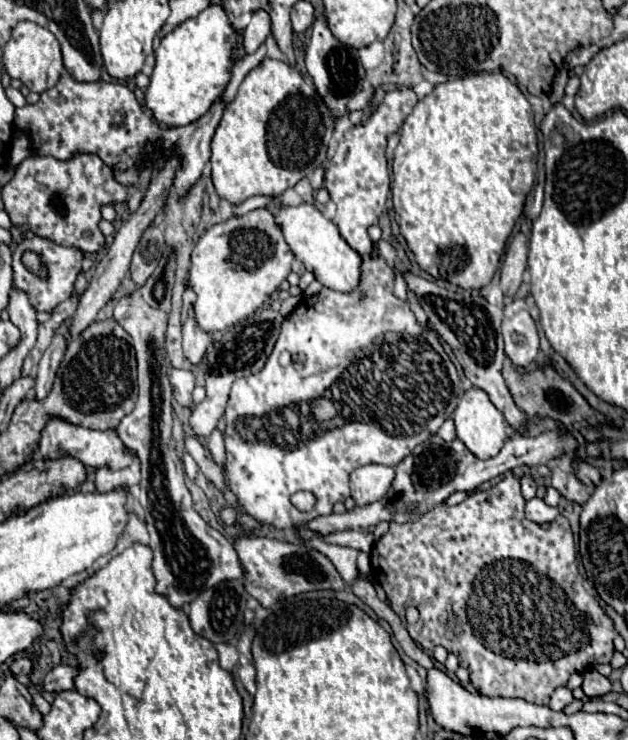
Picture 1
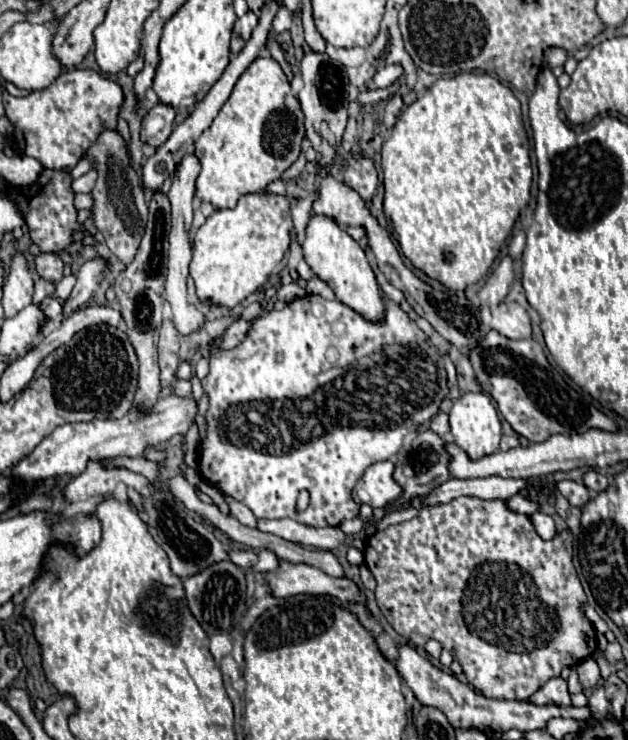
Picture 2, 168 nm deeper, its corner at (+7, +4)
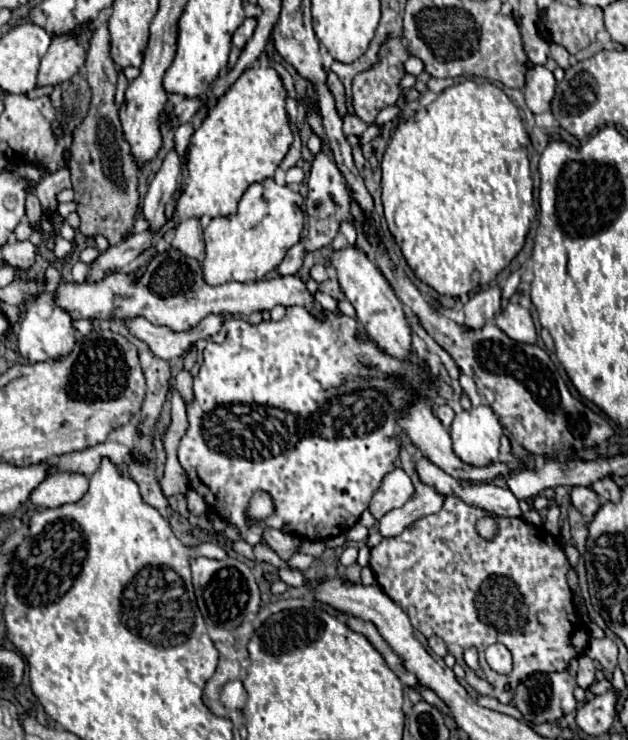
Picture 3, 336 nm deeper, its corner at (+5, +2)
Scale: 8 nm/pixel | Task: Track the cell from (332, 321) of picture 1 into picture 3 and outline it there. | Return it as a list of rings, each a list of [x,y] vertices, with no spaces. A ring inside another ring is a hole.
[[[294,305],[294,307],[286,309],[286,317],[282,321],[268,321],[268,323],[262,321],[260,325],[250,325],[248,321],[244,321],[240,317],[226,317],[222,329],[214,337],[208,337],[206,349],[204,349],[204,361],[202,361],[198,377],[194,377],[194,385],[192,385],[194,397],[186,405],[188,429],[178,445],[178,461],[188,475],[190,489],[194,489],[198,495],[204,497],[208,509],[212,509],[216,515],[220,515],[226,523],[232,523],[240,531],[240,539],[244,539],[252,547],[258,543],[264,543],[262,533],[266,529],[280,529],[282,533],[290,533],[294,537],[302,537],[302,539],[310,539],[310,541],[326,541],[328,537],[344,535],[350,527],[356,525],[362,511],[368,509],[372,495],[380,487],[384,475],[388,471],[392,471],[394,459],[398,457],[400,443],[398,443],[398,439],[394,439],[394,429],[392,429],[392,421],[390,421],[390,419],[396,419],[396,409],[400,409],[400,405],[404,405],[404,401],[408,401],[408,393],[412,393],[412,389],[420,389],[420,393],[424,393],[424,395],[432,393],[432,389],[428,387],[430,377],[424,375],[418,367],[420,365],[410,365],[410,363],[396,361],[394,357],[388,357],[388,353],[380,351],[370,339],[360,341],[356,337],[356,321],[346,315],[338,317],[334,313],[324,311],[324,321],[316,321],[316,317],[312,317],[304,307]],[[360,357],[364,357],[364,361],[372,361],[372,365],[376,365],[376,369],[384,369],[384,373],[408,371],[408,381],[398,387],[398,385],[392,385],[392,381],[384,381],[384,377],[372,379],[370,377],[372,369],[364,369],[364,365],[360,365]],[[252,491],[266,491],[272,495],[272,499],[276,503],[276,513],[256,525],[248,525],[246,515],[244,515],[248,501],[252,497]]]

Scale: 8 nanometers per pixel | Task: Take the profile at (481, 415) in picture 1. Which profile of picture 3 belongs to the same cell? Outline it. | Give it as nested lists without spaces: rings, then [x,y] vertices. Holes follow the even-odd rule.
[[[488,405],[460,411],[450,425],[454,453],[474,467],[492,465],[498,461],[503,431],[496,413]]]

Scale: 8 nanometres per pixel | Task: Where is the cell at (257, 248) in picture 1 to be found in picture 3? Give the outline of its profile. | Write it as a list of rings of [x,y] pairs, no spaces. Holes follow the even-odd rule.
[[[274,179],[252,183],[238,203],[238,213],[212,219],[204,231],[204,281],[208,281],[208,285],[222,285],[228,281],[252,283],[274,271],[286,251],[300,241],[304,229],[302,201],[298,191],[290,185],[278,185]]]

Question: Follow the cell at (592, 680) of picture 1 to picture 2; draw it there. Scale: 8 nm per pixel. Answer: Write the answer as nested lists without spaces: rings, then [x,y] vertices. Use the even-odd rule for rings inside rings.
[[[590,657],[590,659],[584,659],[578,667],[576,667],[578,675],[580,675],[580,683],[584,689],[594,689],[598,683],[600,683],[600,669],[596,665],[596,661]]]

